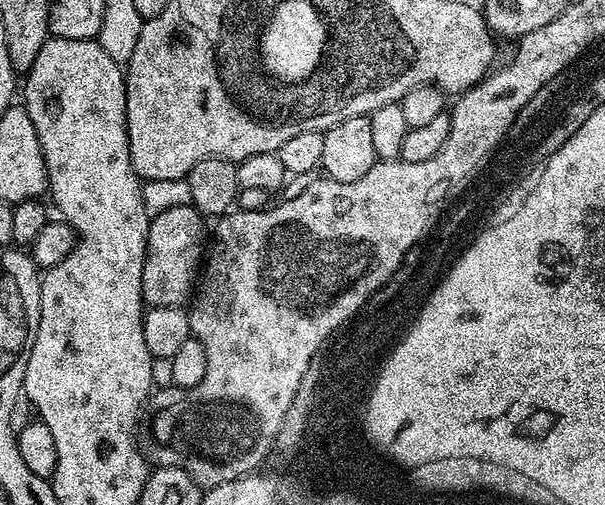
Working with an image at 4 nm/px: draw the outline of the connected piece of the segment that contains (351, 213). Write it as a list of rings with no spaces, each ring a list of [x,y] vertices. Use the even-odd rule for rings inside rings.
[[[543,25],[540,29],[532,29],[532,33],[528,33],[527,37],[538,37],[538,41],[534,45],[536,49],[519,49],[515,46],[510,63],[504,64],[503,67],[501,65],[495,66],[490,74],[486,75],[475,87],[469,87],[467,91],[461,92],[455,98],[458,99],[455,103],[453,100],[448,111],[450,117],[448,141],[444,141],[440,153],[436,157],[432,157],[428,161],[412,161],[411,163],[403,163],[401,158],[376,161],[372,165],[372,169],[368,169],[368,173],[364,173],[364,177],[359,177],[356,181],[336,181],[325,177],[311,178],[309,180],[311,183],[299,195],[294,195],[291,199],[284,200],[283,203],[275,202],[273,205],[265,207],[263,211],[234,209],[215,222],[218,224],[215,225],[214,229],[212,227],[212,238],[209,240],[208,250],[204,255],[204,266],[201,268],[196,290],[188,303],[190,333],[193,338],[202,342],[204,353],[208,353],[208,373],[204,373],[204,381],[200,381],[200,385],[163,387],[151,394],[148,400],[150,439],[154,442],[154,459],[158,467],[184,469],[203,489],[224,485],[224,481],[232,481],[250,474],[247,467],[253,467],[254,463],[262,458],[263,451],[266,451],[266,446],[270,443],[271,436],[274,435],[275,427],[278,427],[278,422],[282,419],[283,412],[286,411],[287,403],[290,403],[290,396],[292,396],[294,387],[298,384],[298,378],[302,374],[303,368],[306,367],[311,352],[318,347],[318,343],[322,341],[326,332],[330,331],[330,327],[340,323],[342,319],[346,319],[346,316],[358,307],[362,299],[365,299],[366,295],[369,295],[370,291],[378,283],[381,283],[382,279],[386,279],[386,275],[394,270],[395,264],[398,263],[398,259],[401,258],[401,253],[405,251],[407,244],[413,243],[414,239],[422,234],[422,231],[429,226],[430,219],[437,215],[438,207],[441,207],[442,203],[450,198],[450,195],[455,195],[459,200],[465,196],[466,186],[470,182],[474,183],[487,164],[490,163],[492,156],[505,140],[510,127],[516,121],[517,114],[524,108],[524,105],[544,85],[548,84],[548,81],[551,81],[552,78],[566,69],[566,66],[560,63],[560,57],[566,57],[566,55],[560,55],[560,49],[558,49],[558,47],[562,47],[560,43],[566,45],[566,41],[568,41],[564,29],[546,29],[546,25]]]

